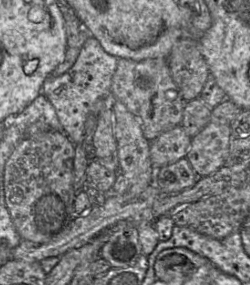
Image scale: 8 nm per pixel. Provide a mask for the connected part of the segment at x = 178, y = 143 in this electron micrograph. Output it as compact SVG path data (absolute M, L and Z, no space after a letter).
M181 125L161 133L150 141L151 162L158 169L185 158L191 137Z

